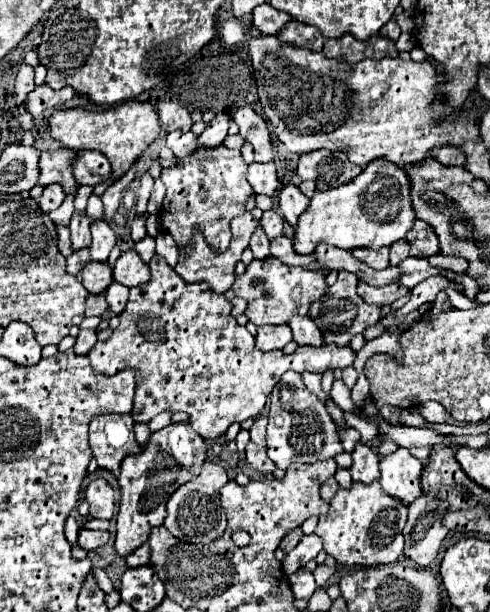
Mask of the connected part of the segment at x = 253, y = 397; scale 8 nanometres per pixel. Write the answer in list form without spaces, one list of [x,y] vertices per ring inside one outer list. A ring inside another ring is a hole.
[[[154,256],[148,266],[152,278],[142,286],[130,288],[130,300],[126,310],[120,314],[120,326],[112,332],[108,340],[96,342],[94,348],[88,352],[92,368],[104,374],[136,368],[138,376],[144,376],[144,380],[138,380],[136,386],[136,404],[132,410],[134,422],[148,424],[160,412],[188,412],[190,426],[204,440],[218,440],[220,436],[226,434],[230,424],[242,422],[262,412],[270,392],[280,382],[280,376],[286,370],[294,370],[298,374],[306,370],[322,374],[328,368],[352,366],[356,358],[356,354],[348,346],[336,348],[332,344],[320,348],[300,346],[290,356],[282,354],[282,350],[262,352],[254,346],[254,340],[250,340],[250,332],[244,326],[240,326],[236,318],[230,314],[232,304],[224,298],[224,294],[214,292],[204,282],[196,284],[184,282],[160,256]]]

